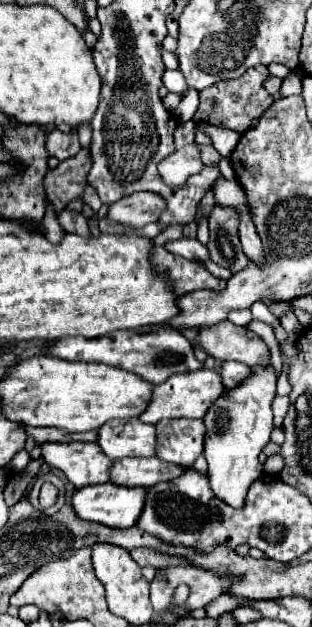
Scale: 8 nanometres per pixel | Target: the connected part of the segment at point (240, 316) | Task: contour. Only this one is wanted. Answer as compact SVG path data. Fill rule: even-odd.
M232 310L232 312L228 312L228 320L238 326L246 326L252 320L252 314L250 314L250 310Z

